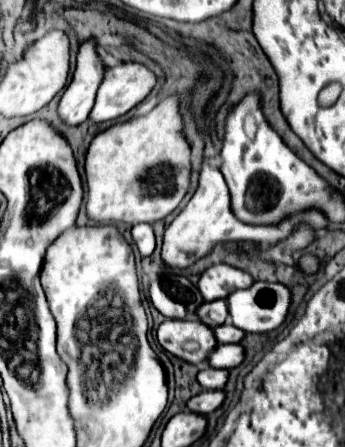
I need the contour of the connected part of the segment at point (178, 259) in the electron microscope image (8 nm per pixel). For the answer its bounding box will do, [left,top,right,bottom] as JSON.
[162,162,328,270]

